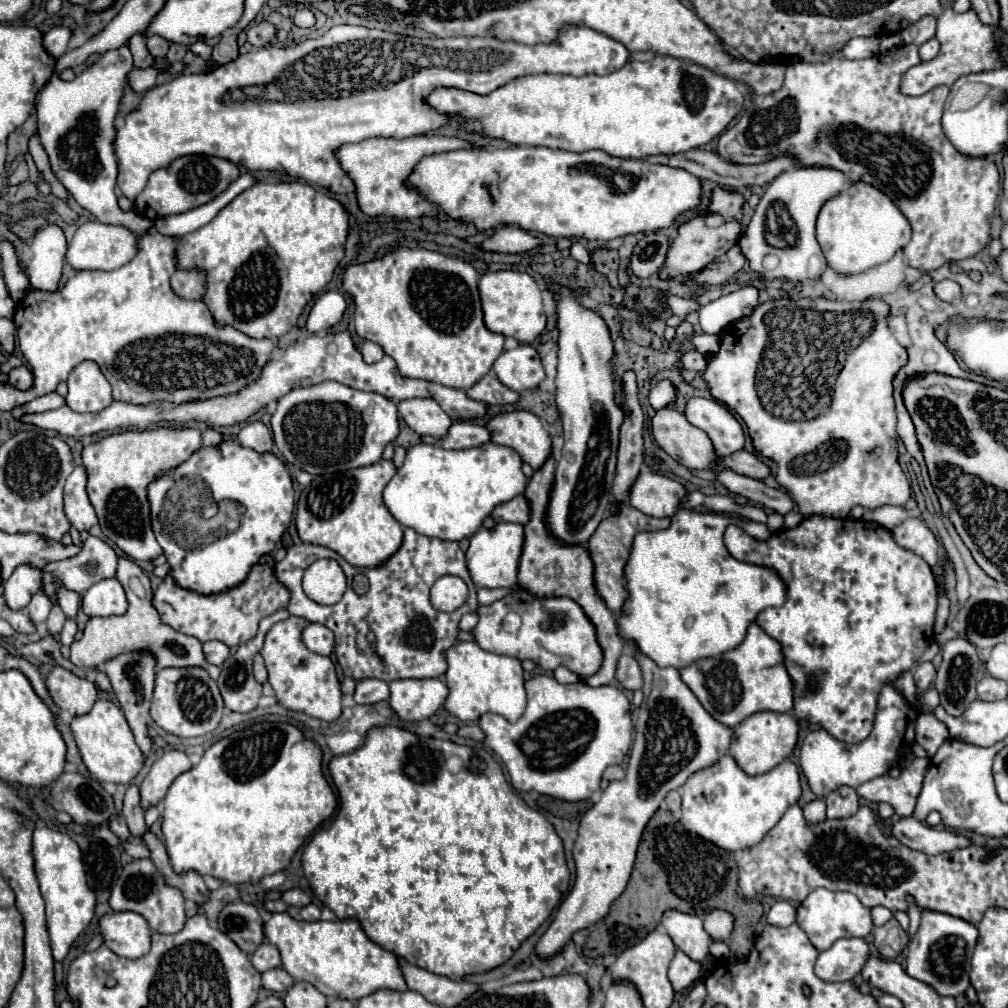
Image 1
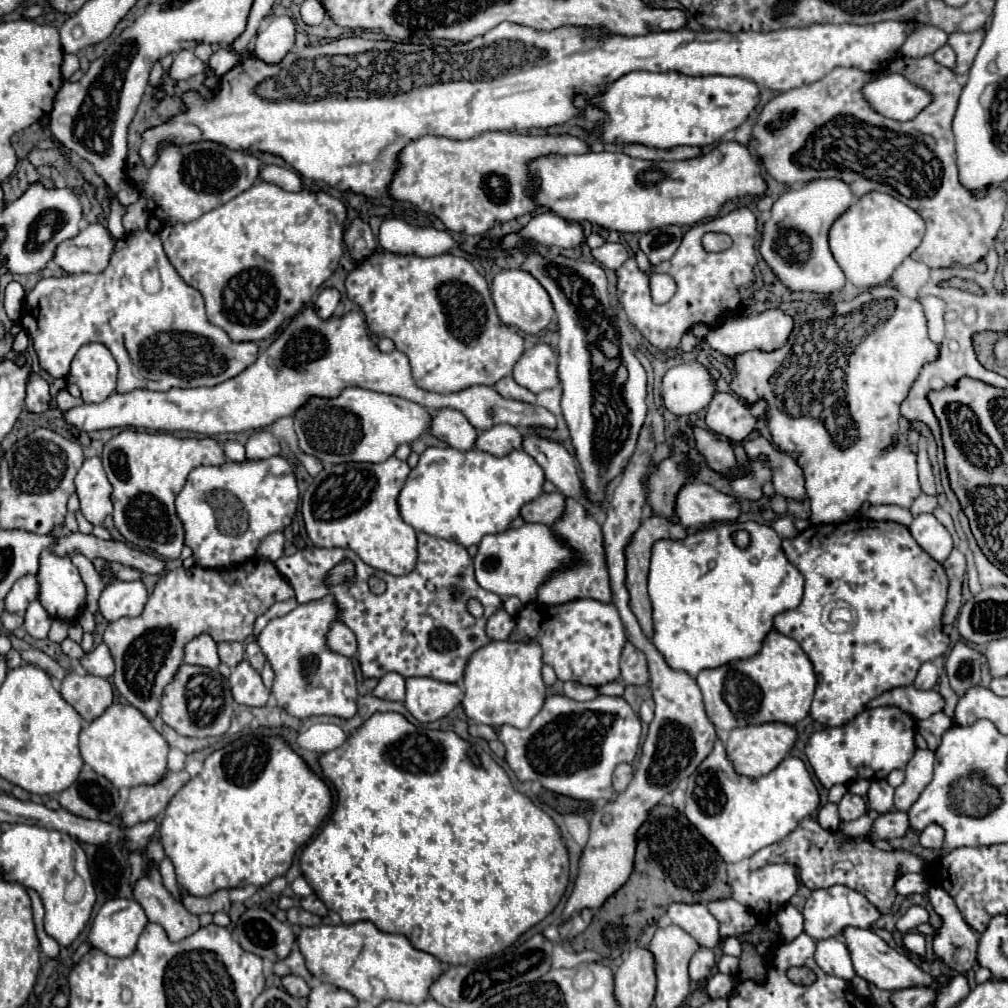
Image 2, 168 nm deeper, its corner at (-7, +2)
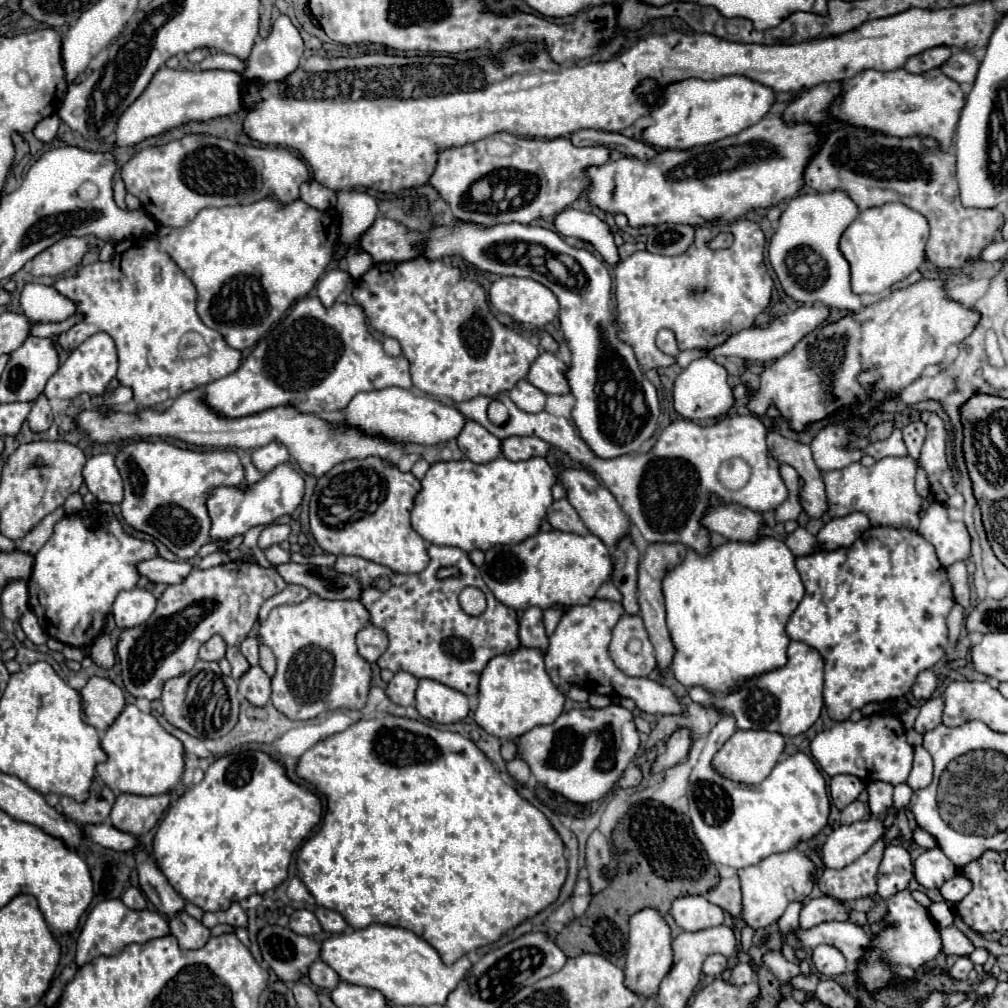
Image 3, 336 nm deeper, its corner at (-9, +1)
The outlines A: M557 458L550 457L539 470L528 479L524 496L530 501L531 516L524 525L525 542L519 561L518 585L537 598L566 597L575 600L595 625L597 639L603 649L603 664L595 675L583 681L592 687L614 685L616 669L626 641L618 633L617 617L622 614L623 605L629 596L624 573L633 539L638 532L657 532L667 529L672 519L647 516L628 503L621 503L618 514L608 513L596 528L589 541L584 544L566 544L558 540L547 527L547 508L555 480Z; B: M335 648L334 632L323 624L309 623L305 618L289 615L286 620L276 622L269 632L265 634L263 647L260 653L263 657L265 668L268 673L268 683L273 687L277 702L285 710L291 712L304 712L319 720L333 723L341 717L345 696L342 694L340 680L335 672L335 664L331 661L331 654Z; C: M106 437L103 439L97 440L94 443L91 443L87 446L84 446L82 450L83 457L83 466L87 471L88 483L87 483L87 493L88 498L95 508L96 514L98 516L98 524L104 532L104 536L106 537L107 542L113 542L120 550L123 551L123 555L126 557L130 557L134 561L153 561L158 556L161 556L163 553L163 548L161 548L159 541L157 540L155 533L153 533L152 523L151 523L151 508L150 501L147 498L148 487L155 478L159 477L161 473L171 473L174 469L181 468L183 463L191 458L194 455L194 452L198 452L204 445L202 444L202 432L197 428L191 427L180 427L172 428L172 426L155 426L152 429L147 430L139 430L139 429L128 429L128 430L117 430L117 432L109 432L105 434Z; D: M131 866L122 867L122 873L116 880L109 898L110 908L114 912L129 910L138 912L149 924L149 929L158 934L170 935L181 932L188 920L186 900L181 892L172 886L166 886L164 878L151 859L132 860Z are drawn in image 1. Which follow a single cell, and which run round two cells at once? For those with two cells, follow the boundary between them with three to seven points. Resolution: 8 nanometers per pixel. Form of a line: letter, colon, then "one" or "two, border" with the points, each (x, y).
A: two, border (586, 545), (585, 547), (594, 566), (593, 577), (596, 591), (608, 608), (617, 616)
B: two, border (310, 623), (301, 633), (303, 643), (312, 651), (329, 657)
C: one
D: one

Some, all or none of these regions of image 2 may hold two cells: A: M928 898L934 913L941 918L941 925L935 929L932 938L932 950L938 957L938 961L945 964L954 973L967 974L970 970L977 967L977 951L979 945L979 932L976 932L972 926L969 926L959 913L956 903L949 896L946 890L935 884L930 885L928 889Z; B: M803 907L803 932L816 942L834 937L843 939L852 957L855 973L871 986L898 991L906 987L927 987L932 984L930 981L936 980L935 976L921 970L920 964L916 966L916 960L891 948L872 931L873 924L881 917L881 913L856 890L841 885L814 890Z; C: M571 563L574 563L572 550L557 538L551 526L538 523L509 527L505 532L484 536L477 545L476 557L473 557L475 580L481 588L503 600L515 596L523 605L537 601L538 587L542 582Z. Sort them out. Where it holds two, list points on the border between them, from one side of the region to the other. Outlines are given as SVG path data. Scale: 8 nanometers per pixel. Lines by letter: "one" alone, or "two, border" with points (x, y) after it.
A: one
B: two, border (871, 929), (847, 926), (841, 932), (840, 937)
C: one

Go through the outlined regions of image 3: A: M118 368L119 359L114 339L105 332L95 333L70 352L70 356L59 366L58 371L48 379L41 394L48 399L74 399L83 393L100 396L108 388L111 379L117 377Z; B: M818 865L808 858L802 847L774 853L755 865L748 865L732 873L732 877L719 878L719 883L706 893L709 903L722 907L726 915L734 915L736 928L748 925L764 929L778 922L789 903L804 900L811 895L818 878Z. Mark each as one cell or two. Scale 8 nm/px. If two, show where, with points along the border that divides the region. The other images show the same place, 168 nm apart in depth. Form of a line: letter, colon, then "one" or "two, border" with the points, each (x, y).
A: one
B: two, border (736, 872), (740, 883), (740, 918), (746, 924)

